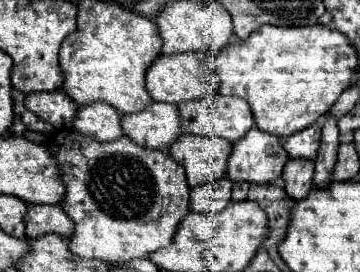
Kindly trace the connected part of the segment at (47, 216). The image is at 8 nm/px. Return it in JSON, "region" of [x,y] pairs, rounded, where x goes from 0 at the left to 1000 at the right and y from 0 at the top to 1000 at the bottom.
{"region":[[[81,754],[69,827],[75,827],[75,871],[86,879],[136,857],[197,871],[208,849],[208,827],[164,754]]]}

